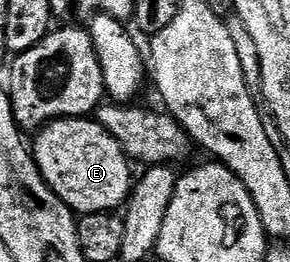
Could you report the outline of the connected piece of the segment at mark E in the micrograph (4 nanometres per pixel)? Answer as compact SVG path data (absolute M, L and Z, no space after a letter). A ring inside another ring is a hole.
M88 117L59 118L50 122L48 126L41 127L36 138L37 143L32 143L31 146L33 160L41 169L46 184L69 205L70 210L78 215L107 214L120 211L128 203L135 185L134 175L129 175L130 159L120 144L95 120Z

